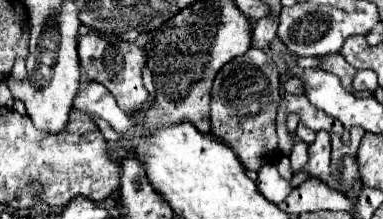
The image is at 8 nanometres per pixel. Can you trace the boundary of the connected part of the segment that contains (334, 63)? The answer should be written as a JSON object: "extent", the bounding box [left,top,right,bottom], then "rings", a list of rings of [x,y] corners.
{"extent":[322,56,354,88],"rings":[[[324,56],[324,60],[322,60],[322,70],[330,70],[330,72],[334,72],[336,76],[340,76],[342,80],[344,80],[344,84],[346,84],[346,88],[350,88],[352,84],[350,84],[350,80],[354,78],[354,68],[346,62],[346,60],[342,60],[342,56]]]}

